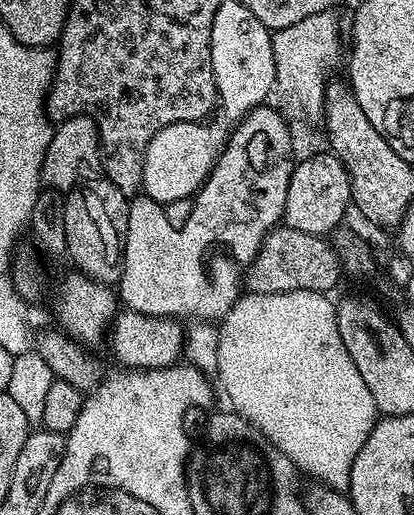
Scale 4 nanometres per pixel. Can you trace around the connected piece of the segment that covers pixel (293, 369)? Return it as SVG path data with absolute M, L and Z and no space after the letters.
M288 291L287 293L271 293L270 295L254 295L252 293L242 294L241 298L228 313L220 320L218 331L218 367L215 372L216 378L221 378L221 387L229 398L228 406L237 414L242 415L248 423L255 425L261 432L280 449L298 472L314 475L314 480L320 481L324 486L332 487L334 491L344 492L349 485L351 477L351 465L355 457L359 457L359 449L367 441L371 429L376 425L379 412L375 405L375 398L367 389L367 384L359 375L355 362L347 353L343 345L343 338L339 335L337 324L337 308L334 300L329 300L328 294L320 291Z

